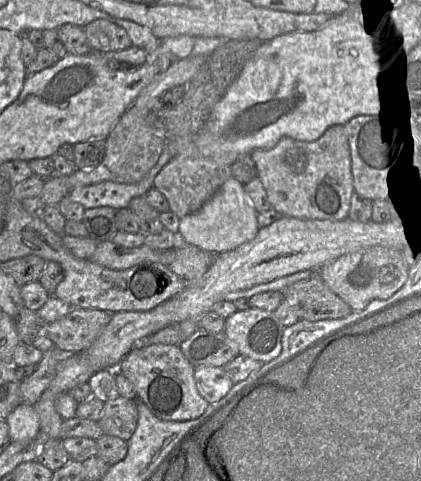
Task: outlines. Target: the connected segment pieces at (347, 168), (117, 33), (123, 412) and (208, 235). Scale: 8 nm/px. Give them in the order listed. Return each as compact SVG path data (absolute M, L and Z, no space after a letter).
M345 125L329 127L314 141L283 137L272 148L253 150L251 157L272 208L283 216L329 220L348 217L355 190Z
M97 19L83 30L92 51L115 52L132 47L126 30L106 19Z
M119 395L104 403L98 420L103 435L116 436L127 441L137 427L137 402Z
M230 177L198 212L180 218L179 232L187 243L210 254L219 254L254 239L260 229L257 216L258 212L247 197L244 184Z

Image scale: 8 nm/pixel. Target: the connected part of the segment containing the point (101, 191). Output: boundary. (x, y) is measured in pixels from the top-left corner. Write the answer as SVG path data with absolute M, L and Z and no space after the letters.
M153 168L139 182L134 184L104 181L88 186L72 188L68 197L74 202L82 204L86 209L95 207L112 207L115 210L127 208L135 197L144 196L152 187L157 173L152 173Z

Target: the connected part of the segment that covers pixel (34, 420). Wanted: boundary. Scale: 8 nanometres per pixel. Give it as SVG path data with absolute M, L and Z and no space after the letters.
M31 404L18 405L6 418L11 442L28 441L40 433L39 416Z

